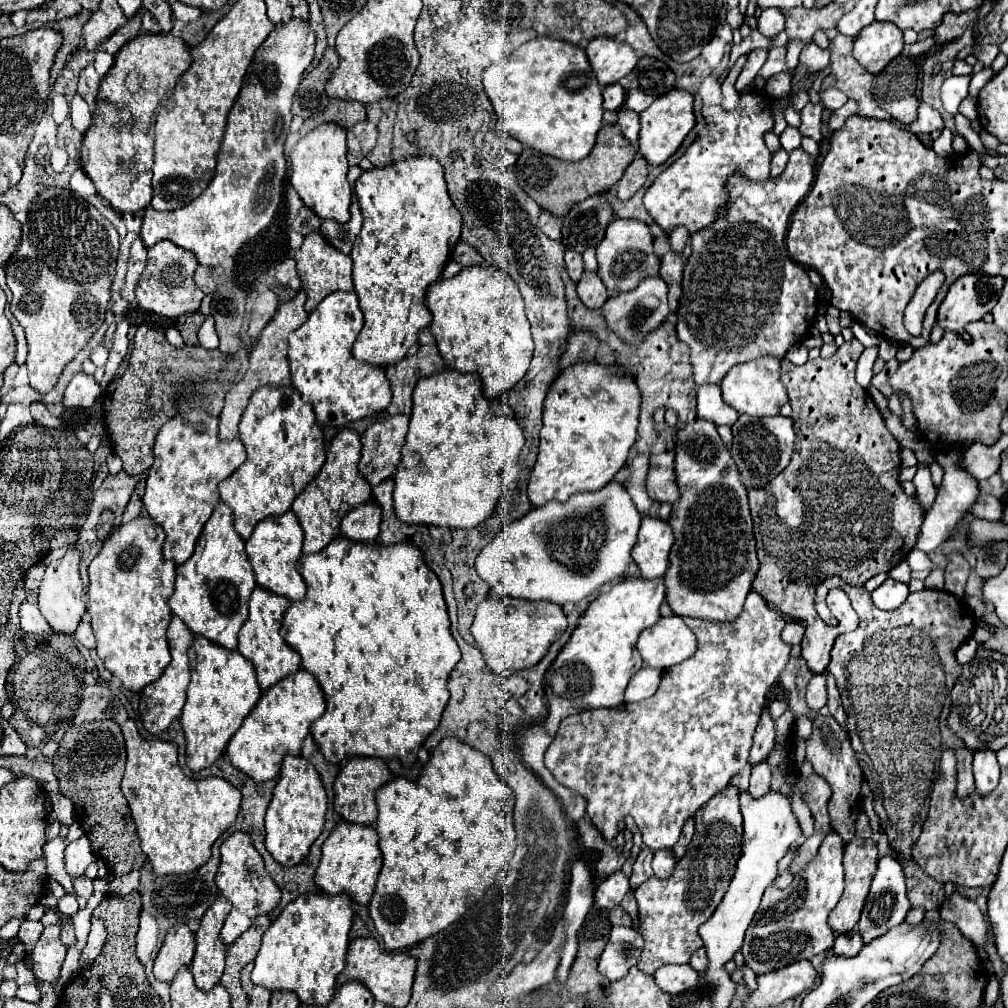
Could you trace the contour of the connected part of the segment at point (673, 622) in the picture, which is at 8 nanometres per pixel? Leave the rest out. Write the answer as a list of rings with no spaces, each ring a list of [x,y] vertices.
[[[665,616],[657,626],[641,632],[637,650],[647,666],[667,670],[693,656],[697,638],[679,616]]]

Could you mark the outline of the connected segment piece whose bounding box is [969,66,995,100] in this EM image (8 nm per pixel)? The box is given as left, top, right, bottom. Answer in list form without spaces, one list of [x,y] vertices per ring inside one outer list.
[[[987,66],[987,68],[979,68],[979,70],[973,72],[973,76],[971,76],[971,86],[969,86],[969,96],[971,96],[973,100],[977,100],[979,90],[989,82],[989,78],[991,78],[993,74],[995,74],[995,72],[993,72],[991,66]]]

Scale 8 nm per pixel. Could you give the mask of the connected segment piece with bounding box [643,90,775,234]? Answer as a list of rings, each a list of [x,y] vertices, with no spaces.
[[[765,90],[741,92],[735,110],[703,104],[701,114],[705,122],[709,122],[709,132],[699,136],[681,158],[661,172],[643,198],[647,212],[663,232],[685,226],[689,234],[695,234],[711,226],[719,218],[719,212],[727,208],[727,180],[733,174],[757,182],[769,178],[773,154],[765,146],[763,136],[773,130],[773,104],[775,100]]]

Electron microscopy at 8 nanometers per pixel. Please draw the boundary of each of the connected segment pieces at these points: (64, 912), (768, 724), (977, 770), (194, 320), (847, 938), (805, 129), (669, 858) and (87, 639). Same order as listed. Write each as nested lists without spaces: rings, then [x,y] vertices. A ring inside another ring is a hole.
[[[65,894],[65,896],[59,900],[59,904],[57,904],[57,912],[59,912],[61,916],[67,916],[67,918],[71,918],[77,910],[79,910],[79,906],[77,906],[77,900],[75,900],[73,894]]]
[[[763,710],[761,720],[757,724],[757,730],[753,734],[753,746],[749,752],[749,766],[751,768],[765,762],[765,758],[769,756],[769,752],[773,748],[773,726],[775,726],[775,722],[767,714],[767,710]]]
[[[991,750],[977,752],[973,760],[973,774],[975,774],[977,792],[993,790],[999,782],[999,764],[997,764],[995,752]]]
[[[193,312],[193,314],[177,318],[175,326],[181,332],[185,344],[197,344],[197,330],[199,330],[203,320],[205,320],[205,316],[201,312]]]
[[[853,930],[851,934],[839,934],[835,938],[835,944],[833,944],[833,954],[835,956],[845,956],[845,958],[853,958],[859,954],[863,942],[857,934],[857,930]]]
[[[807,104],[803,110],[801,110],[801,126],[799,126],[799,132],[807,138],[813,138],[815,142],[821,140],[821,104]]]
[[[657,850],[653,856],[653,872],[657,878],[669,878],[675,870],[675,856],[671,850]]]
[[[83,620],[83,622],[79,624],[79,628],[77,628],[77,632],[75,632],[75,638],[77,638],[85,648],[89,648],[89,650],[95,648],[95,636],[93,636],[91,624],[89,624],[87,620]]]

